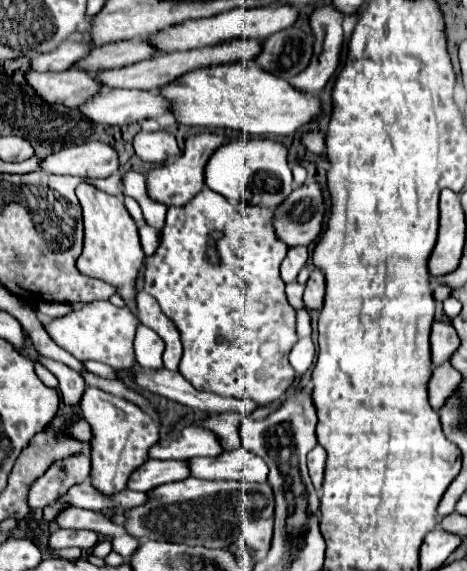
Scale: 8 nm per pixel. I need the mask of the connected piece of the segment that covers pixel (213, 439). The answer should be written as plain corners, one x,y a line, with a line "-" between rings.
186,426
172,430
156,446
150,448
150,458
158,460
190,460
196,456
220,456
224,452
218,436
202,426

